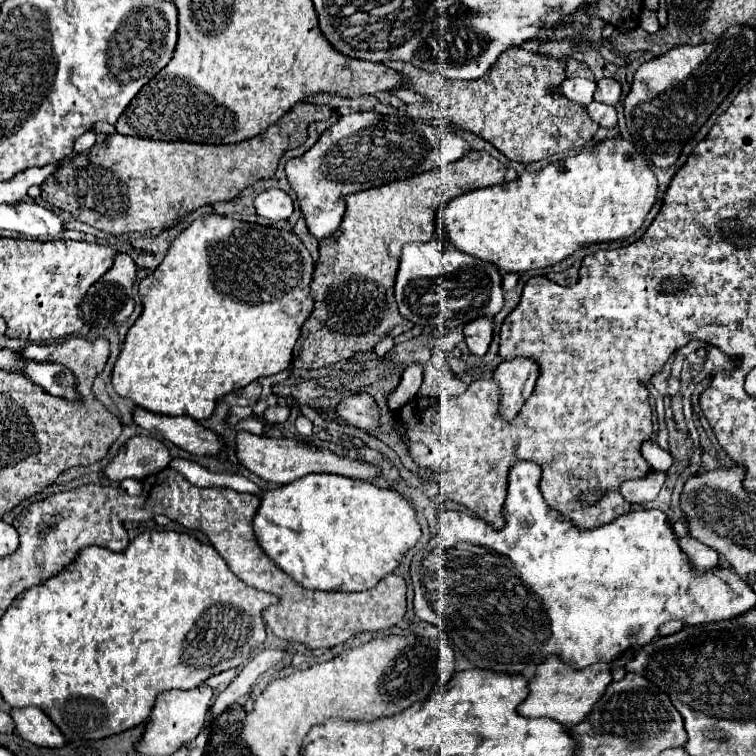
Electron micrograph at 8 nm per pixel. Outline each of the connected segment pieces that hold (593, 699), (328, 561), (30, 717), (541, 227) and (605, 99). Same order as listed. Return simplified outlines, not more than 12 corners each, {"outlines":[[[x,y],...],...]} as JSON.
{"outlines":[[[546,658],[516,708],[562,726],[586,718],[604,694],[608,664],[572,670]],[[262,490],[254,536],[308,590],[362,592],[420,540],[402,494]],[[40,708],[10,714],[20,738],[46,748],[66,744],[64,734]],[[612,138],[436,222],[500,272],[632,236],[656,176]],[[614,78],[596,82],[594,102],[616,106],[620,82]]]}

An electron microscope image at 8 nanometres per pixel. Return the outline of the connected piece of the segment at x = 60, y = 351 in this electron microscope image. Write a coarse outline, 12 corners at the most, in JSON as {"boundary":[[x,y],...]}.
{"boundary":[[68,338],[30,344],[24,360],[59,363],[77,378],[78,392],[92,392],[110,342]]}

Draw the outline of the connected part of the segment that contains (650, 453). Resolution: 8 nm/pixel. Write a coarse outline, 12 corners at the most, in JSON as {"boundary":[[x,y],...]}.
{"boundary":[[654,440],[641,452],[652,469],[670,468],[672,456]]}

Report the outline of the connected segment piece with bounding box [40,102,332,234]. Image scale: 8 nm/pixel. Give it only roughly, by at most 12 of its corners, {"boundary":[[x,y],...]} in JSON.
{"boundary":[[300,102],[220,146],[116,132],[40,190],[108,234],[166,228],[276,172]]}

